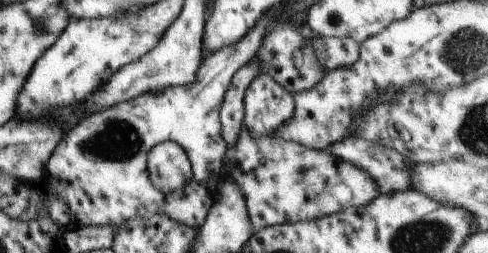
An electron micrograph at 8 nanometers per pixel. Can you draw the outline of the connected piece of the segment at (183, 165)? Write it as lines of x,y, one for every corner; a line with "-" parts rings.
165,140
148,151
146,172
151,185
162,194
179,192
192,177
188,157
174,140

